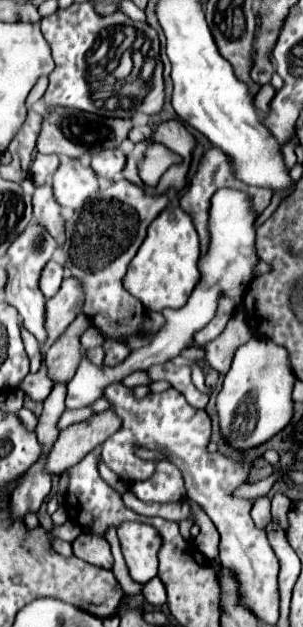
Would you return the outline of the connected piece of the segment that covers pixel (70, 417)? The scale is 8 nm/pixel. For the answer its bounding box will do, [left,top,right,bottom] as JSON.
[59,409,95,429]

